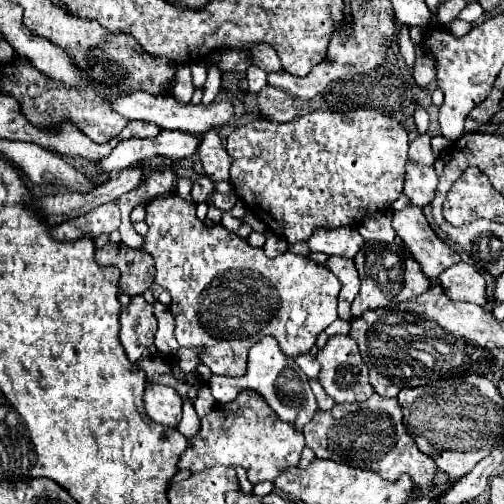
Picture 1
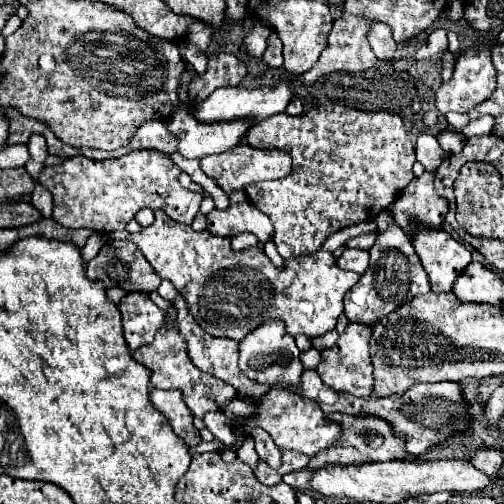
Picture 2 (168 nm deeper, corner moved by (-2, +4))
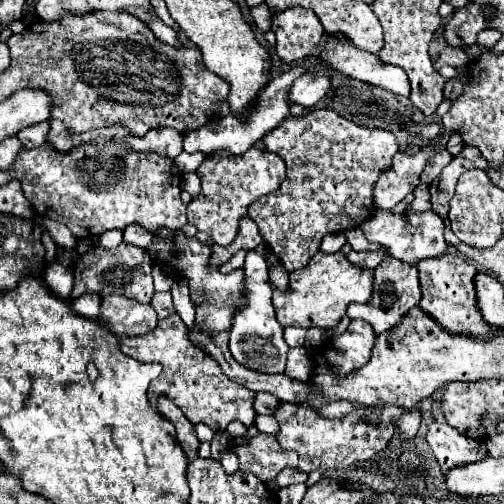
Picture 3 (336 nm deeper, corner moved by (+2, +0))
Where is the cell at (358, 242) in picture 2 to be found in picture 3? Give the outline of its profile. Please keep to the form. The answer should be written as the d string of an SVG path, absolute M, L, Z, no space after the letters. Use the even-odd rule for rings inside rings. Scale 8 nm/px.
M376 210L368 222L362 226L364 236L370 242L378 242L390 250L390 254L398 260L404 260L408 264L416 264L422 258L434 258L446 252L446 242L444 242L444 222L434 210L418 212L418 210L406 210L402 214L394 214L388 210Z

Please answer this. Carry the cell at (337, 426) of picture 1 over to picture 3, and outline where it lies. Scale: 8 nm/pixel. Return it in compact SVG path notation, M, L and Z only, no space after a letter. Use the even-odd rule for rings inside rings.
M284 468L278 476L276 476L276 482L280 486L290 486L294 482L306 482L308 480L308 474L302 474L300 470L292 470L292 468Z

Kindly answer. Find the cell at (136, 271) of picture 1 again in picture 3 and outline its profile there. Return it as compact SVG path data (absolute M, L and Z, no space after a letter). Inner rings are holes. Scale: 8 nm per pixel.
M122 242L120 246L112 250L94 246L90 252L86 252L84 256L76 260L72 270L74 270L74 288L72 288L70 298L78 298L86 292L96 292L100 296L118 294L118 296L126 296L126 298L146 302L146 304L152 300L152 294L154 294L152 260L148 258L148 252L140 246L132 246L126 242Z

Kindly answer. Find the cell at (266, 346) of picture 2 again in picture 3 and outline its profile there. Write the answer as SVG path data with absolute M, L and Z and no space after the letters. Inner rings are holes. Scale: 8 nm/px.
M254 250L248 252L244 262L246 272L246 292L248 292L248 304L240 308L236 314L236 322L232 322L230 330L230 352L236 362L246 366L248 370L262 372L262 374L282 374L286 370L286 354L288 344L284 340L284 330L276 320L274 306L270 302L272 290L268 286L268 262L256 254Z

